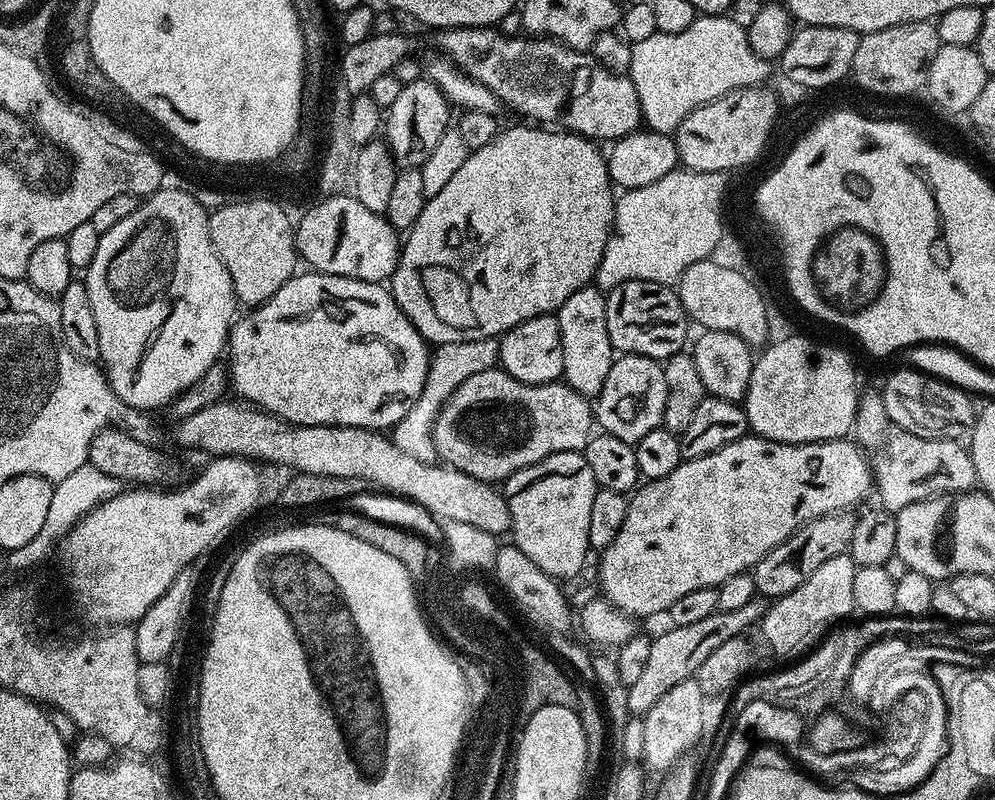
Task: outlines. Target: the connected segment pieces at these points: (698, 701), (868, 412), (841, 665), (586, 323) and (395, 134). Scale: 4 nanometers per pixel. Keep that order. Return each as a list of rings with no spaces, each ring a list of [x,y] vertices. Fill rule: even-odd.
[[[695,678],[678,682],[674,690],[666,690],[654,706],[643,715],[646,726],[646,742],[642,764],[649,773],[663,774],[669,772],[681,758],[689,755],[688,751],[700,740],[704,732],[704,704],[706,698]]]
[[[865,391],[859,397],[851,435],[854,437],[855,443],[859,444],[860,451],[868,459],[868,465],[872,467],[874,492],[875,495],[880,495],[879,503],[887,512],[895,514],[914,502],[929,500],[932,496],[971,492],[977,487],[978,481],[972,453],[965,445],[963,448],[960,440],[927,440],[910,434],[910,430],[902,430],[902,426],[895,424],[890,418],[890,414],[886,414],[884,397],[879,391],[868,393]]]
[[[887,616],[863,619],[858,626],[848,626],[842,629],[840,633],[835,632],[836,630],[831,631],[808,655],[793,663],[796,665],[780,672],[772,672],[741,681],[729,697],[732,708],[730,710],[736,714],[740,713],[754,701],[764,701],[776,707],[794,708],[799,705],[797,702],[802,700],[803,704],[808,706],[815,697],[814,704],[816,707],[826,706],[831,702],[836,692],[850,682],[857,658],[873,642],[891,636],[922,636],[933,631],[938,632],[942,627],[944,627],[943,623],[939,619],[930,616]]]
[[[596,286],[574,290],[574,294],[570,294],[566,302],[562,302],[555,318],[562,338],[563,383],[578,390],[578,394],[595,398],[602,390],[602,382],[606,382],[606,374],[610,374],[610,366],[614,359],[610,334],[606,330],[605,293]]]
[[[425,78],[401,87],[397,100],[386,109],[382,120],[382,136],[397,169],[419,169],[424,165],[426,158],[430,158],[430,150],[434,150],[442,134],[449,131],[448,112],[448,99],[431,80]]]

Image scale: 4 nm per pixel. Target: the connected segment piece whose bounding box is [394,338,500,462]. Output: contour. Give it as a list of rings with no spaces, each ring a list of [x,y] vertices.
[[[478,338],[474,342],[450,342],[439,345],[431,353],[426,382],[422,386],[418,402],[394,426],[396,445],[414,458],[435,461],[437,454],[436,443],[432,440],[432,427],[440,407],[451,398],[454,390],[458,390],[458,386],[462,386],[462,382],[466,382],[466,378],[470,378],[470,374],[482,374],[482,370],[497,367],[499,359],[500,341],[496,338]]]

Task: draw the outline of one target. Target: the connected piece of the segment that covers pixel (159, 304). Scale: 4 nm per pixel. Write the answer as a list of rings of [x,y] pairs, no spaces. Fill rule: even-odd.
[[[161,187],[159,192],[153,192],[151,196],[141,199],[134,214],[130,214],[130,218],[122,218],[122,222],[118,222],[118,226],[113,226],[112,229],[100,233],[97,252],[86,269],[90,306],[94,306],[94,323],[98,325],[99,363],[104,369],[104,375],[108,377],[108,384],[114,390],[114,394],[118,394],[118,398],[122,398],[122,402],[135,408],[149,410],[148,408],[161,407],[160,409],[163,409],[171,404],[175,396],[182,394],[182,390],[194,386],[194,382],[198,382],[198,378],[202,378],[202,374],[206,374],[206,370],[210,370],[210,366],[218,363],[225,351],[228,334],[238,316],[238,311],[236,312],[238,301],[234,294],[234,286],[230,282],[230,274],[226,270],[226,266],[222,266],[222,262],[210,242],[209,215],[210,212],[198,203],[191,191],[188,193],[188,190],[184,188],[166,189]]]

